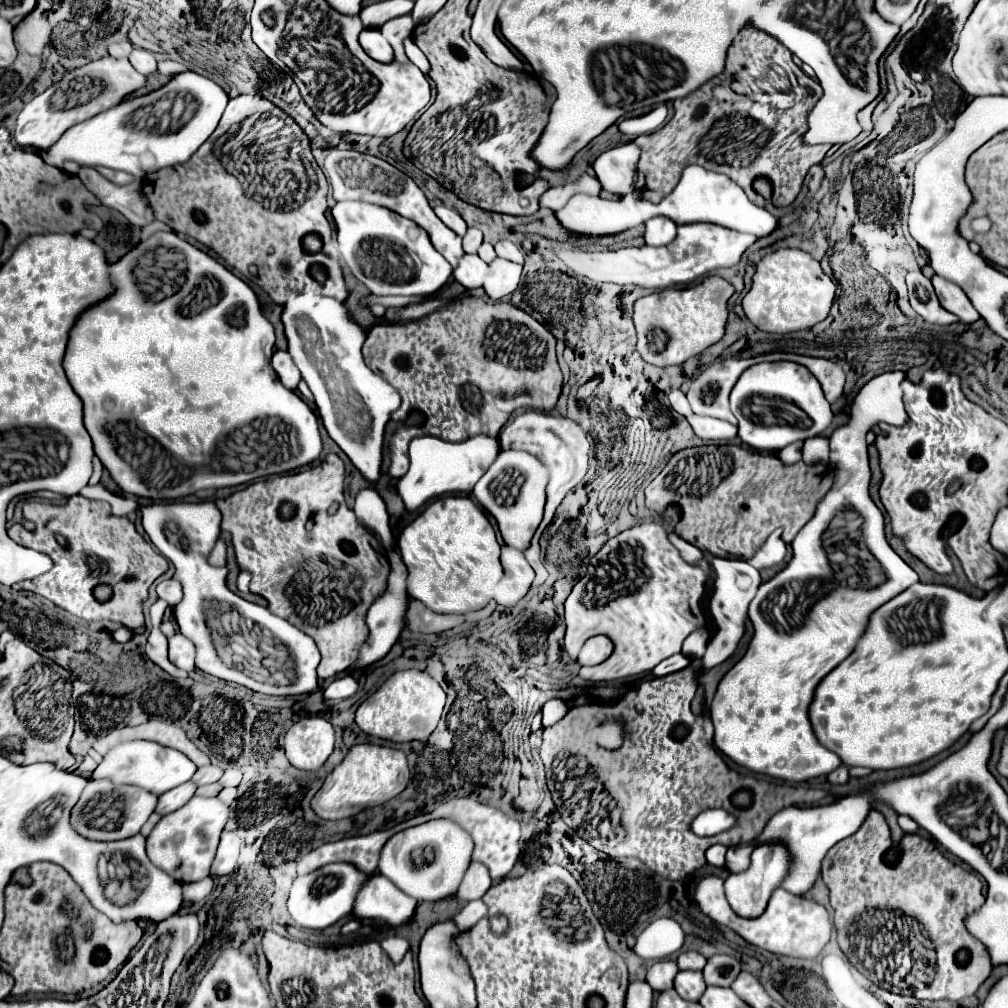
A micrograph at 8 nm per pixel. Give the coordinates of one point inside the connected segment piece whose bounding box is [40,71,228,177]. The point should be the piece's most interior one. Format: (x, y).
(106, 140)

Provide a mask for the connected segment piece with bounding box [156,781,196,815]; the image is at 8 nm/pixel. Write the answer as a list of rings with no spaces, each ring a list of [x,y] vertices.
[[[188,781],[184,785],[178,785],[178,787],[170,789],[170,791],[166,791],[164,795],[160,795],[160,801],[158,801],[156,811],[160,815],[168,815],[168,813],[180,809],[182,805],[186,805],[192,799],[194,791],[196,791],[196,785],[192,781]]]

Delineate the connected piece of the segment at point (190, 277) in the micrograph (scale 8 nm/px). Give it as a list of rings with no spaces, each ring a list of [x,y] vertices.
[[[156,231],[150,239],[142,241],[130,253],[126,253],[118,263],[112,265],[112,277],[116,291],[112,297],[84,311],[70,331],[70,341],[64,357],[64,371],[76,395],[84,403],[84,425],[92,437],[96,457],[110,471],[112,479],[126,493],[148,497],[154,501],[180,499],[192,495],[200,489],[222,489],[248,483],[258,477],[286,473],[304,467],[320,457],[322,439],[318,431],[318,417],[314,411],[294,393],[284,393],[282,383],[270,367],[270,357],[274,353],[274,327],[262,315],[260,303],[254,291],[236,275],[232,275],[224,265],[214,261],[204,251],[192,247],[188,241],[180,239],[172,231]]]

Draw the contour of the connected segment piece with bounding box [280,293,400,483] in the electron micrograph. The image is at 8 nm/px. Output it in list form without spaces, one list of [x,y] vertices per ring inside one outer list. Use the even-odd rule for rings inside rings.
[[[300,293],[288,297],[282,307],[280,319],[288,339],[288,353],[314,395],[328,435],[348,455],[362,477],[376,483],[382,469],[384,429],[390,413],[400,407],[400,395],[364,363],[360,349],[368,331],[350,313],[300,313]]]

